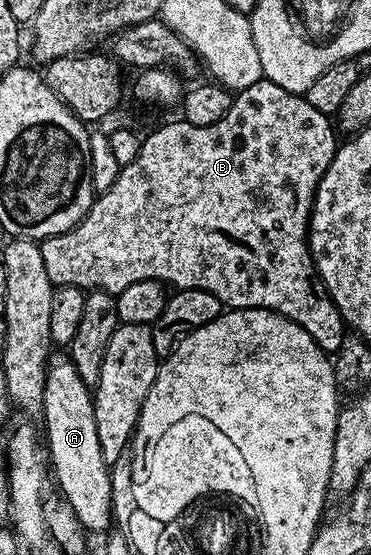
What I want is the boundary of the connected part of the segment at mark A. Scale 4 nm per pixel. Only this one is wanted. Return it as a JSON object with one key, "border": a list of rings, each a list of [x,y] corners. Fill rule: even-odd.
{"border":[[[56,352],[49,357],[44,371],[44,434],[48,437],[46,442],[46,454],[50,459],[50,470],[54,475],[55,485],[60,486],[59,493],[63,501],[74,512],[76,519],[80,521],[81,527],[88,530],[107,531],[112,522],[111,476],[109,474],[109,463],[102,460],[102,447],[98,444],[98,428],[94,425],[94,404],[92,403],[93,391],[85,385],[78,376],[78,368],[74,368],[71,357],[64,352]]]}

